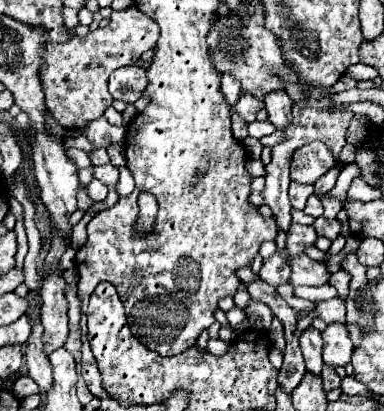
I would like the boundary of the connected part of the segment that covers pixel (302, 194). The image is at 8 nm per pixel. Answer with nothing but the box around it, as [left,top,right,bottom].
[292,183,314,209]

